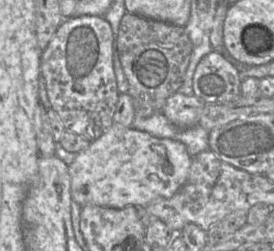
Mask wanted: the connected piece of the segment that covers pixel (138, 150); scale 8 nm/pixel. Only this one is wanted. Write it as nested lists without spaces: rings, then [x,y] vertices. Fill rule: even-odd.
[[[113,123],[103,135],[77,153],[73,162],[68,165],[72,200],[80,206],[95,205],[116,209],[133,206],[143,209],[177,193],[188,179],[191,164],[192,157],[182,142],[158,138],[148,132]]]

